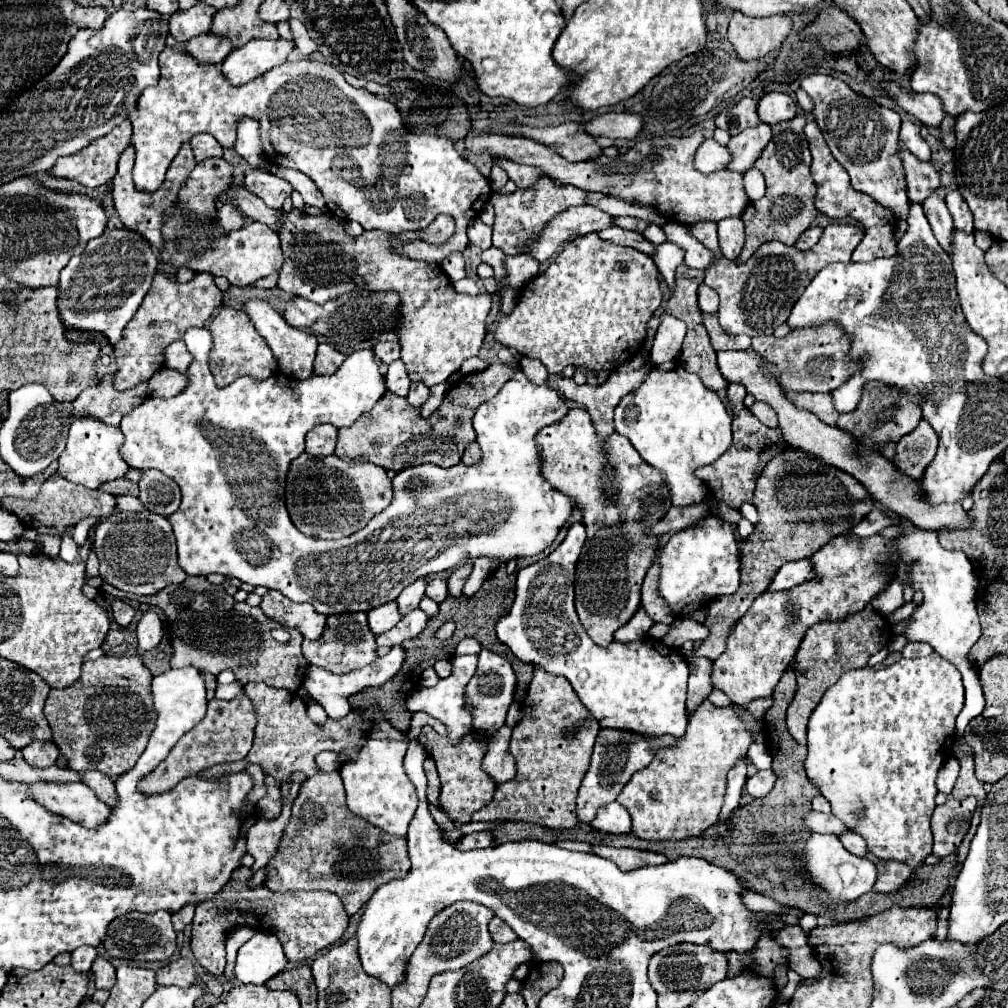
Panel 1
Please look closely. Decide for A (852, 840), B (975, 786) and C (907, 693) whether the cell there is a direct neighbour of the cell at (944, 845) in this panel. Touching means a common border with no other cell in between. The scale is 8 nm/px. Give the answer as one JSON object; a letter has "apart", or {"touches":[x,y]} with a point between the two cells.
{"A":"apart","B":{"touches":[965,797]},"C":{"touches":[931,830]}}

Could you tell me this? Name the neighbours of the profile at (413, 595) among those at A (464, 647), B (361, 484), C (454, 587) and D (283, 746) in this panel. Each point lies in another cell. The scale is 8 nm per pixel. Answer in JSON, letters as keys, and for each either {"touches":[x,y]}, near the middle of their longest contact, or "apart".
{"A":"apart","B":"apart","C":"apart","D":"apart"}

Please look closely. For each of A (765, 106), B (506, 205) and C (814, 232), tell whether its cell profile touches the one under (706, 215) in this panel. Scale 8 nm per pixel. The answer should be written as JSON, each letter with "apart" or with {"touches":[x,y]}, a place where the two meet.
{"A":"apart","B":{"touches":[566,183]},"C":"apart"}

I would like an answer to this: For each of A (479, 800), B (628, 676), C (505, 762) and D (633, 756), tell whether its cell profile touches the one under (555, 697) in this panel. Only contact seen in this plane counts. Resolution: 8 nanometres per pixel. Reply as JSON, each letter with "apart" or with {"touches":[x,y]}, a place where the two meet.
{"A":{"touches":[485,805]},"B":{"touches":[573,691]},"C":{"touches":[513,757]},"D":{"touches":[584,775]}}

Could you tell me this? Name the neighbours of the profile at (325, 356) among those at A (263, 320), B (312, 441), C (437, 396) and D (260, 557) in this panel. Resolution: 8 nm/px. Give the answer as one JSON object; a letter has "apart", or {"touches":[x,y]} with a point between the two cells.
{"A":{"touches":[314,359]},"B":"apart","C":"apart","D":{"touches":[335,370]}}

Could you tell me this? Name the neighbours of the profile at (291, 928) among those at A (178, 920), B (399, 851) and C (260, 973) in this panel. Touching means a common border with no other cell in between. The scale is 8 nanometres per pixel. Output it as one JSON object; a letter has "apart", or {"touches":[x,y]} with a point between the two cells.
{"A":{"touches":[193,914]},"B":{"touches":[311,890]},"C":{"touches":[277,939]}}

